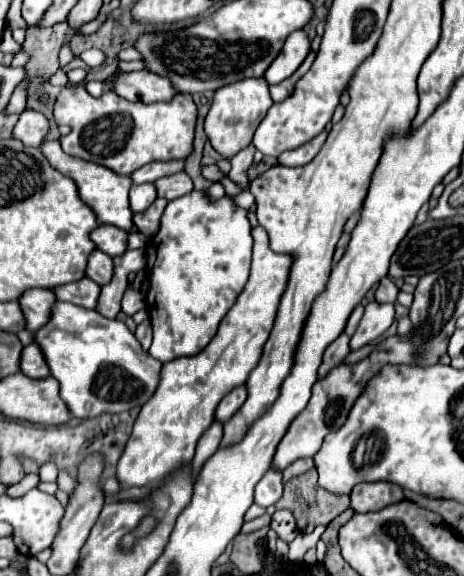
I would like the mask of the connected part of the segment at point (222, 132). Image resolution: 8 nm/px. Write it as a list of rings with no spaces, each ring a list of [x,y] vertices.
[[[244,78],[216,90],[210,112],[204,122],[204,130],[212,148],[224,158],[232,158],[236,152],[246,148],[252,142],[254,130],[258,128],[270,106],[272,98],[268,94],[268,82],[264,78]]]

